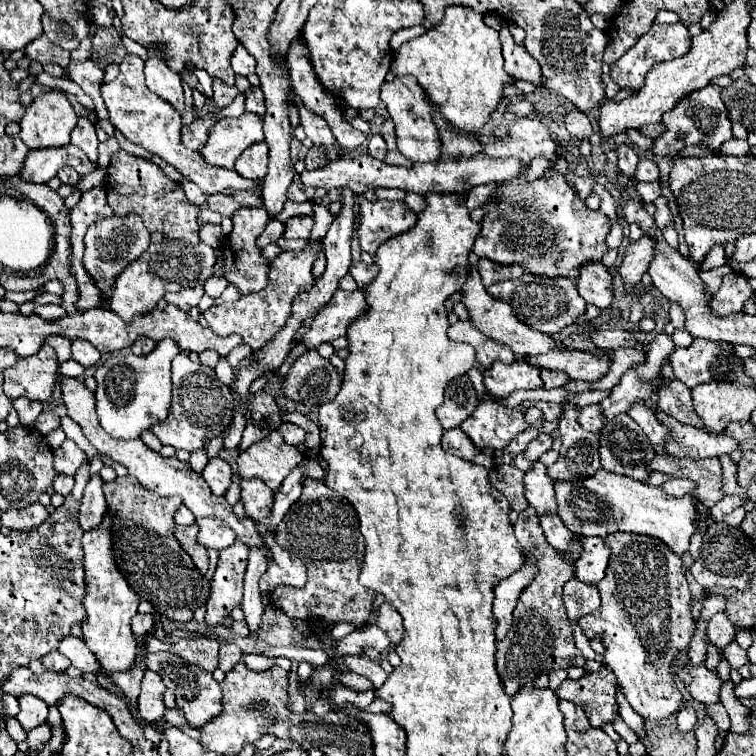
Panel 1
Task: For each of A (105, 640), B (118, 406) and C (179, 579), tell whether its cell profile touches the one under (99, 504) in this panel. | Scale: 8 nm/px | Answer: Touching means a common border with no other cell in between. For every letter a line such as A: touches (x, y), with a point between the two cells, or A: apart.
A: touches (98, 524)
B: apart
C: touches (104, 497)

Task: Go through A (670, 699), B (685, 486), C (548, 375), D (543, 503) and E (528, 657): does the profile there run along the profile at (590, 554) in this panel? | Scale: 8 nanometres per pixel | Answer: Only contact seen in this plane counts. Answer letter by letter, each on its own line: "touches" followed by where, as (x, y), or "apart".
A: touches (607, 561)
B: apart
C: apart
D: apart
E: touches (579, 556)

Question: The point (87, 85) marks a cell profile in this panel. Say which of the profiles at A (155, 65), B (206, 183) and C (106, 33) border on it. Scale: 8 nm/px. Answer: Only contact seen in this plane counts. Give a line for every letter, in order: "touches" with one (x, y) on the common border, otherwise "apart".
A: apart
B: touches (103, 101)
C: touches (96, 64)

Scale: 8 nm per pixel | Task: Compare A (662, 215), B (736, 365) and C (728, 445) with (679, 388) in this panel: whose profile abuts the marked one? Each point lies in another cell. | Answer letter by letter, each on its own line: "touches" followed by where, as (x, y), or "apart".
A: apart
B: touches (684, 383)
C: touches (679, 420)

